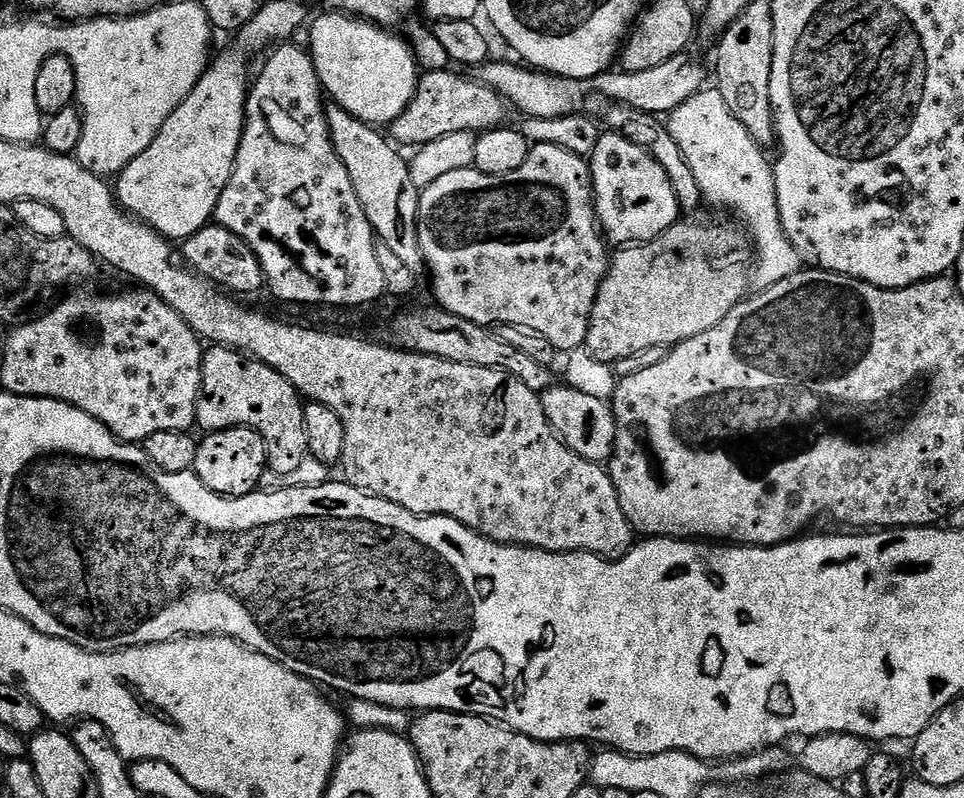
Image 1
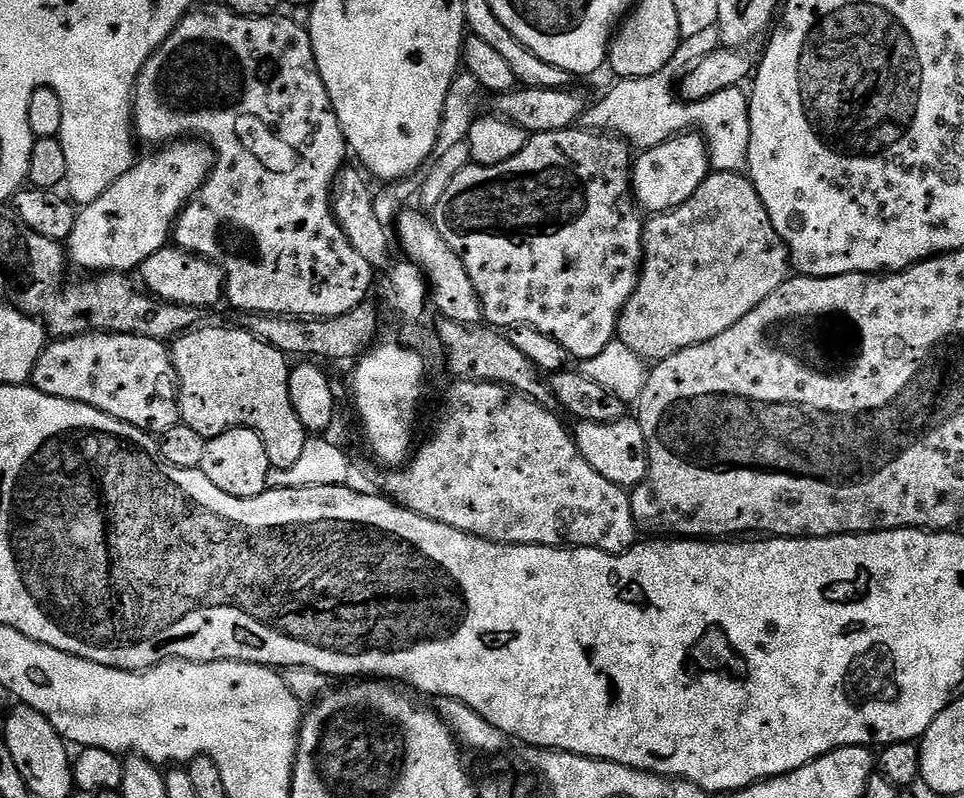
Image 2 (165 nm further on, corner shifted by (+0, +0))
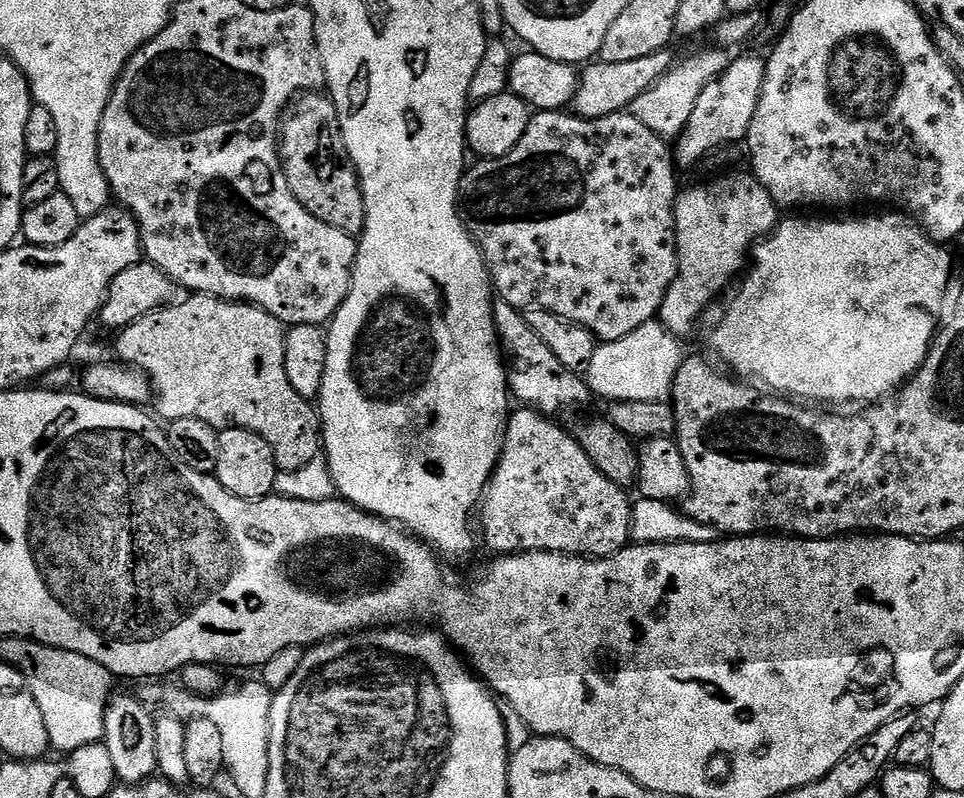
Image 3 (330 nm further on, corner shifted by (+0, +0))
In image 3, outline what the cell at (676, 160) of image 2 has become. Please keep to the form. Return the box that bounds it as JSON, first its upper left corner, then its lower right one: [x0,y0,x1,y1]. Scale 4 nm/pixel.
[674,56,765,169]

